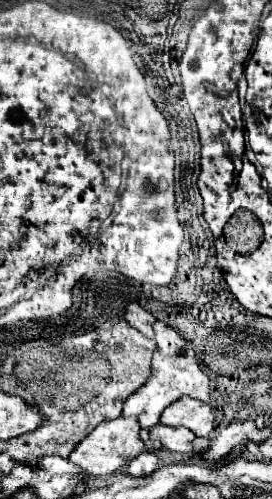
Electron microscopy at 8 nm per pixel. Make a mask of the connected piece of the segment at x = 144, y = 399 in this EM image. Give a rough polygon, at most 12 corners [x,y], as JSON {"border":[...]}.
{"border":[[154,323],[152,379],[122,409],[142,429],[182,395],[208,401],[190,343]]}

